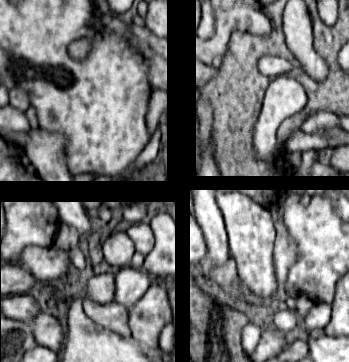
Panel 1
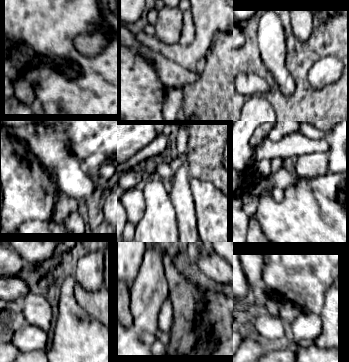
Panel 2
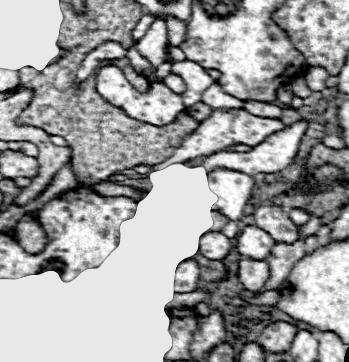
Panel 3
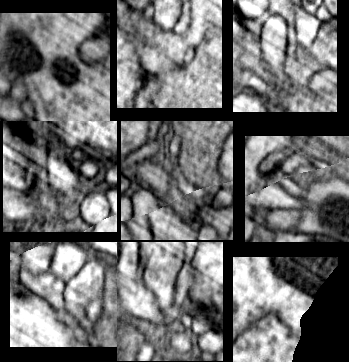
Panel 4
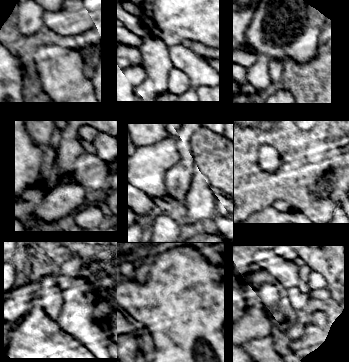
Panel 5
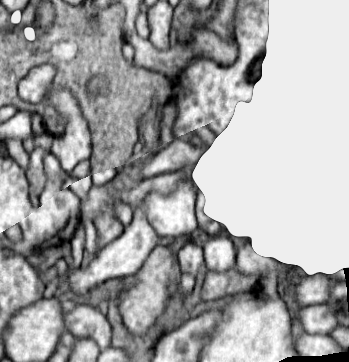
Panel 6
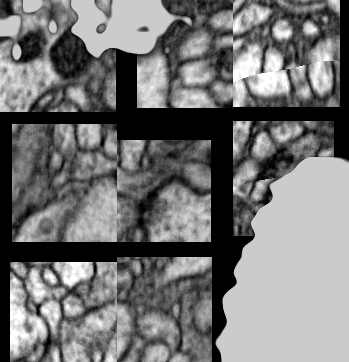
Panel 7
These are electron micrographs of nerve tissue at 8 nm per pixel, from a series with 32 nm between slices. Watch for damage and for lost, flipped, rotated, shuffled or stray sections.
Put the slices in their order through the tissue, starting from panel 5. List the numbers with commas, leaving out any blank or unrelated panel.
5, 6, 7, 3, 4, 2, 1

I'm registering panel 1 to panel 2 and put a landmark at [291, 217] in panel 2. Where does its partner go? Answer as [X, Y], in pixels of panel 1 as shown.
[313, 225]

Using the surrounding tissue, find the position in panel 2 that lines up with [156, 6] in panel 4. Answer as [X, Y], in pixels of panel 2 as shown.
[156, 27]

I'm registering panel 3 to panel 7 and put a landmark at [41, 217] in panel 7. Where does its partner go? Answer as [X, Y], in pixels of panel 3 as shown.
[348, 218]

